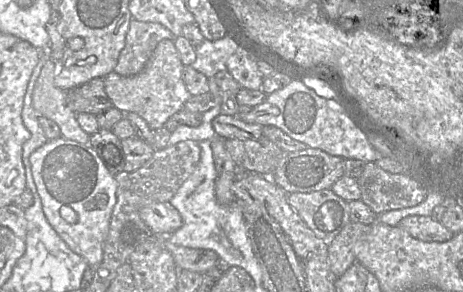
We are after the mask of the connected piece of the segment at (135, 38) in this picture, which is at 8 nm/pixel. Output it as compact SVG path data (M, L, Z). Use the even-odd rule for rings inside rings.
M131 19L125 46L120 52L114 72L121 76L133 76L146 66L158 43L164 39L174 41L175 36L163 25Z

